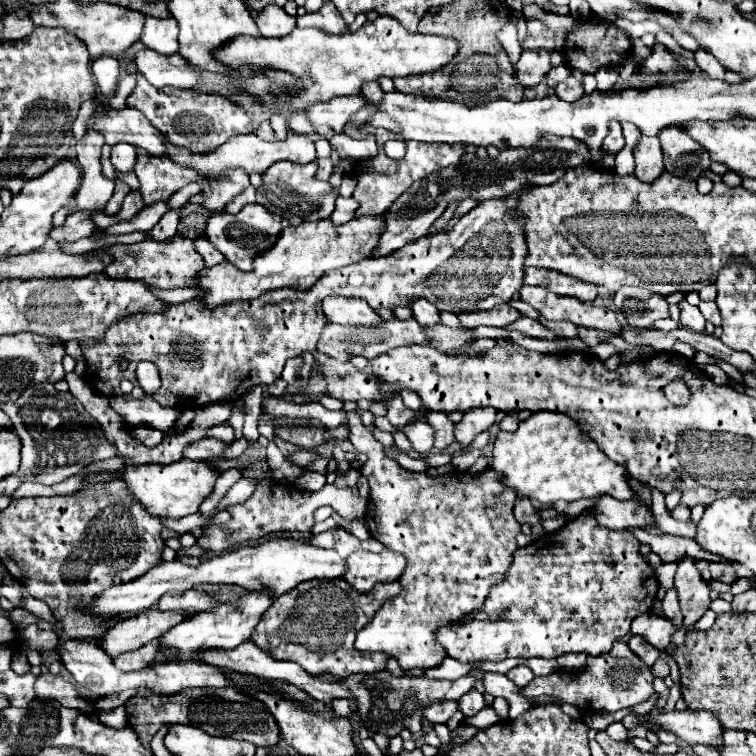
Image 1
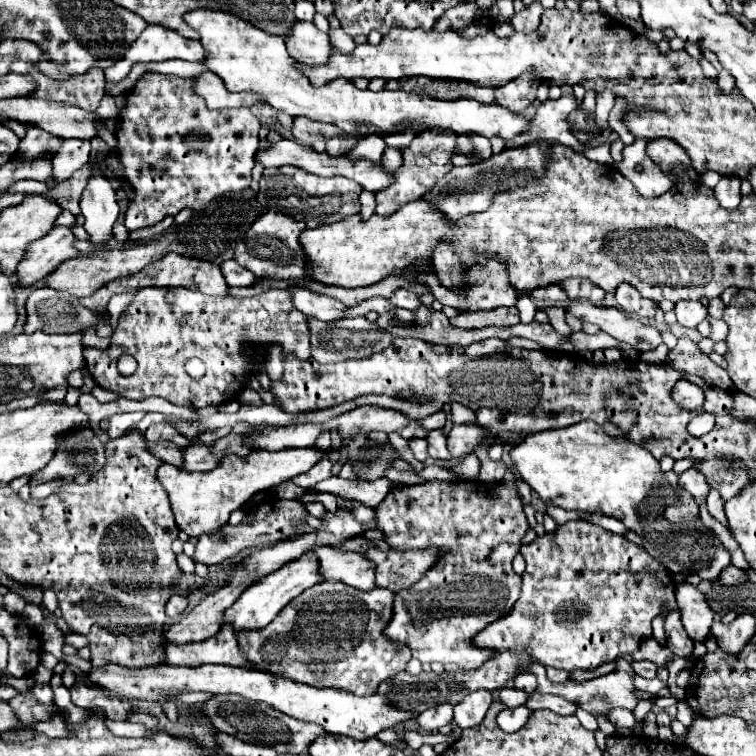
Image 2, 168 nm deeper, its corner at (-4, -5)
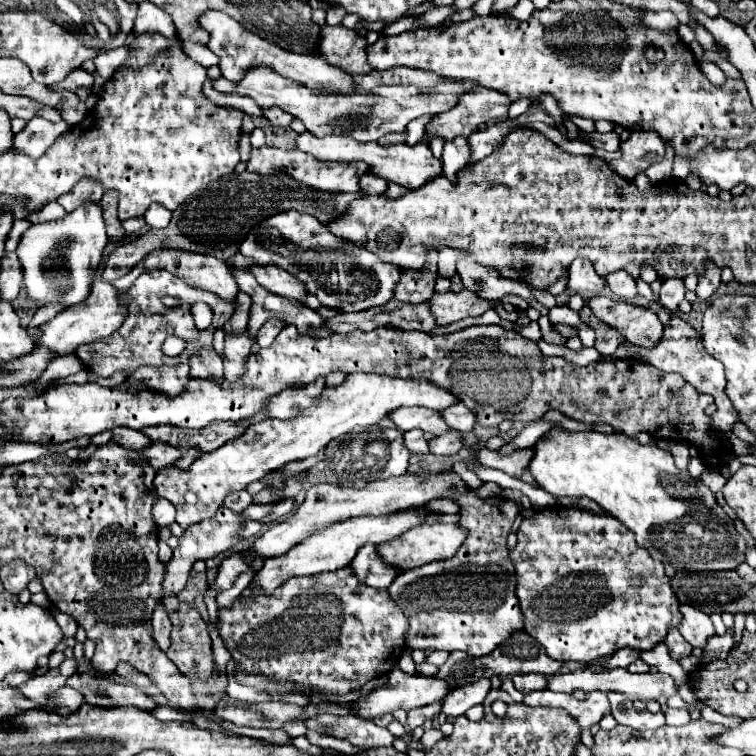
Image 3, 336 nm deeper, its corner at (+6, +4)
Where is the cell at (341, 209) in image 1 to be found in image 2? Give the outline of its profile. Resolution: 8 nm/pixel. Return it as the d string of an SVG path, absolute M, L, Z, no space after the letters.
M363 191L359 201L361 201L361 217L371 217L375 213L375 193Z

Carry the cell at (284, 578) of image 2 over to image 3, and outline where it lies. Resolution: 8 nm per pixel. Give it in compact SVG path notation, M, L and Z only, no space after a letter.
M397 512L397 514L389 514L389 516L377 516L377 518L361 516L361 518L337 522L327 530L313 532L303 544L297 544L287 554L283 554L279 558L265 560L263 568L259 572L255 572L255 576L253 576L249 586L257 588L257 590L263 590L263 594L273 594L289 578L313 576L313 574L319 574L319 572L333 572L333 570L345 568L353 560L353 556L357 554L357 550L361 546L365 546L365 544L381 544L381 542L393 540L393 538L401 536L403 532L407 532L409 528L421 524L423 518L425 518L425 514Z

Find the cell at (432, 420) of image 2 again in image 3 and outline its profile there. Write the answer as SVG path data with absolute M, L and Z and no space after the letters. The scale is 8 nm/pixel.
M461 402L453 404L451 408L445 408L439 412L441 418L447 422L449 428L455 428L459 432L471 432L475 426L475 414Z

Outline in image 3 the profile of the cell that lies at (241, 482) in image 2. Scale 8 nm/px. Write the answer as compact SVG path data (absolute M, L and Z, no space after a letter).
M349 374L345 382L337 388L325 388L321 402L315 408L309 408L303 416L295 420L263 420L249 426L239 438L229 440L225 446L201 454L187 470L163 468L155 474L153 486L155 492L169 500L177 508L177 524L189 528L205 518L213 518L217 508L223 506L223 500L231 492L245 490L247 484L261 480L269 472L281 468L291 460L301 460L317 456L327 448L327 444L357 426L367 428L377 424L387 412L399 406L425 406L431 410L443 410L455 404L457 398L427 380L403 380L381 374Z

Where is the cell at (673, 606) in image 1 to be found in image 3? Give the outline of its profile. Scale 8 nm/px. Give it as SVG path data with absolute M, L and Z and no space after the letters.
M677 628L669 630L669 634L665 636L665 644L667 644L667 648L669 648L669 652L675 660L681 660L681 658L689 656L691 650L693 650L693 646L679 634Z

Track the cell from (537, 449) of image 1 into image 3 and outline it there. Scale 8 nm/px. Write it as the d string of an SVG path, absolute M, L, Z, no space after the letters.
M559 422L551 426L545 438L533 446L533 458L529 462L533 480L555 496L587 496L601 504L611 516L619 518L637 538L637 544L645 548L655 560L669 562L677 570L735 570L745 560L745 540L735 532L733 522L717 504L713 492L699 492L699 482L693 482L689 472L677 470L673 456L655 444L643 446L635 438L621 432L603 434L595 430L567 430Z

